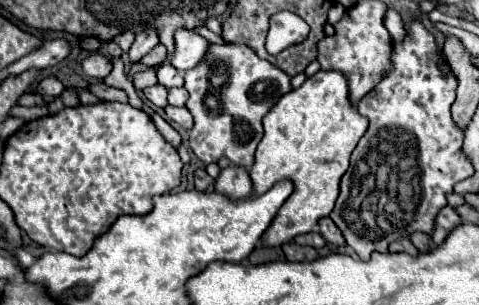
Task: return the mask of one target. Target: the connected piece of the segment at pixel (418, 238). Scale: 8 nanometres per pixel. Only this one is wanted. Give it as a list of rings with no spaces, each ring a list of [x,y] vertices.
[[[414,233],[414,235],[410,237],[410,241],[416,245],[416,249],[418,249],[418,251],[422,251],[422,253],[430,251],[432,237],[430,237],[430,235],[426,235],[426,233]]]

